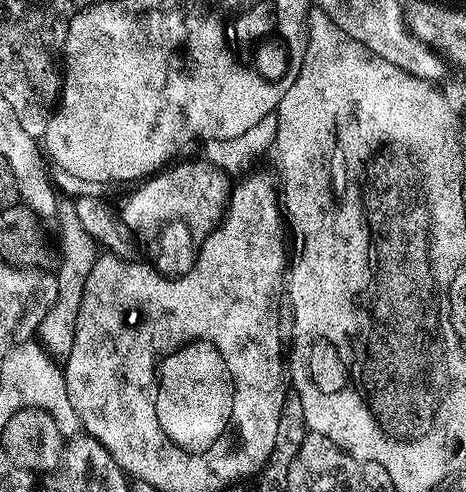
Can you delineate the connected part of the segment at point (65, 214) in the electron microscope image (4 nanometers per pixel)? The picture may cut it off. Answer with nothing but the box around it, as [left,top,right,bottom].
[39,196,99,359]

